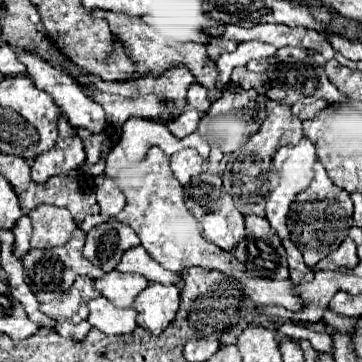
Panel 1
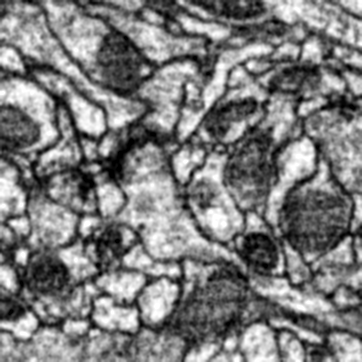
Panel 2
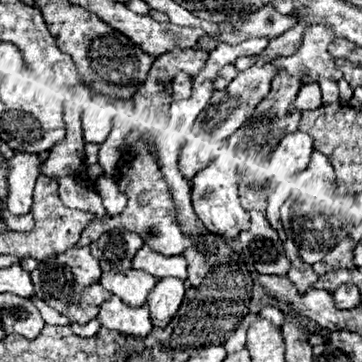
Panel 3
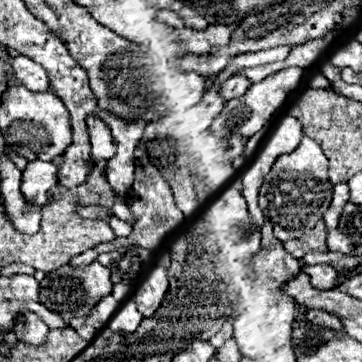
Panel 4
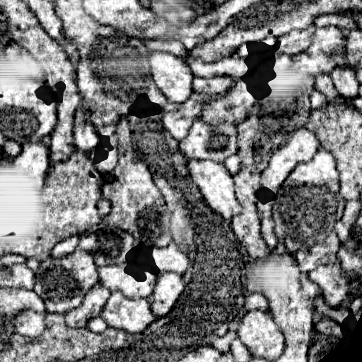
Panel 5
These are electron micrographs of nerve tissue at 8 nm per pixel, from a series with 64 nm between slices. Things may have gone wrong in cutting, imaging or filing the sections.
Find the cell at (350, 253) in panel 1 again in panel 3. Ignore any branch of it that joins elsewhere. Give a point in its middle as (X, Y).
(341, 257)

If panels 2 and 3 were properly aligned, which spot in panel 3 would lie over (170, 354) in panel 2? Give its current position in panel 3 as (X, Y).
(175, 357)

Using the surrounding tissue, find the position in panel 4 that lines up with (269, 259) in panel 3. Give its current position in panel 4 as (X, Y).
(248, 243)

